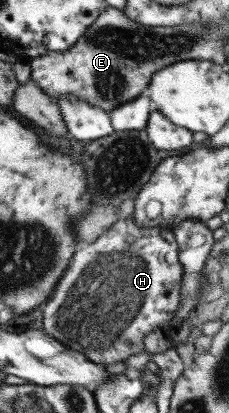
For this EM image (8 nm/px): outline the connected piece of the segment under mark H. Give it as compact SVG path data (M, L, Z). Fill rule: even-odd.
M131 217L116 220L94 243L84 244L83 247L78 247L78 250L73 252L72 257L70 257L70 263L67 263L62 277L58 279L54 291L50 293L50 299L45 301L41 317L43 331L50 335L52 339L56 339L58 343L66 345L68 349L72 348L78 351L78 353L82 353L87 361L99 365L100 367L123 362L127 357L139 354L144 351L142 341L149 331L152 331L154 327L159 327L159 329L167 329L170 327L172 318L174 318L174 314L176 314L176 308L181 301L179 288L182 285L182 276L184 276L184 274L183 268L177 259L177 252L177 244L171 230L166 228L140 228L134 224Z

